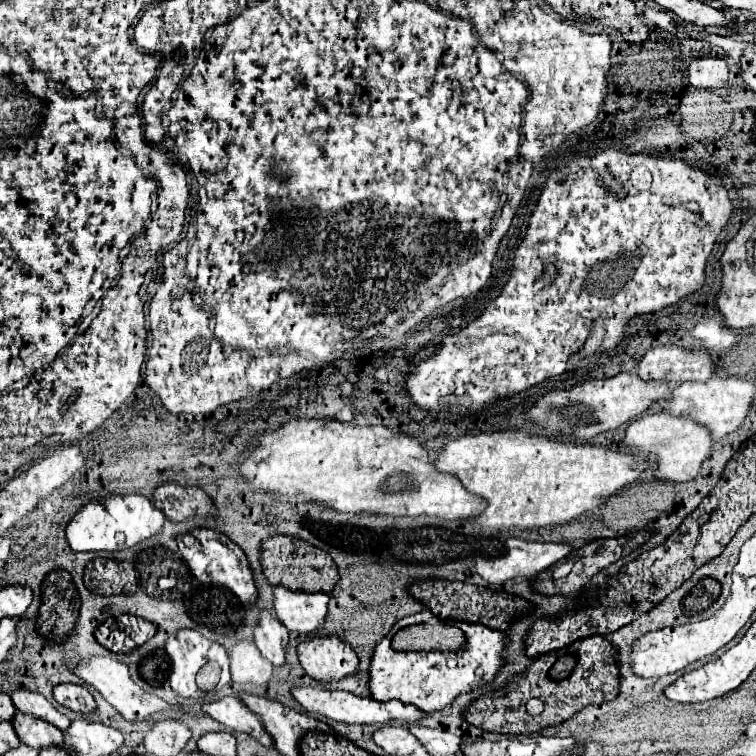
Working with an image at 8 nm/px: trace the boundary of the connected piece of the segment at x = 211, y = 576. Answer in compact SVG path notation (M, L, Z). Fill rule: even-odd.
M194 530L188 536L180 536L178 538L178 546L182 552L182 558L186 560L186 564L190 566L192 574L204 582L204 584L220 584L230 588L244 606L254 606L256 598L258 598L258 588L254 584L254 574L252 568L246 560L246 556L242 554L240 558L236 558L236 544L228 538L224 538L224 534L214 532L214 530Z

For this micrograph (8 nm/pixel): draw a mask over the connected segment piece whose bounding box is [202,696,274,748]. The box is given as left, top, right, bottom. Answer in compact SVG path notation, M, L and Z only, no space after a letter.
M224 696L224 698L218 698L218 700L210 702L210 704L204 704L202 710L206 714L210 714L214 720L218 720L220 724L224 724L226 728L250 734L262 746L274 748L274 740L266 732L260 716L254 714L240 698L236 698L236 696Z

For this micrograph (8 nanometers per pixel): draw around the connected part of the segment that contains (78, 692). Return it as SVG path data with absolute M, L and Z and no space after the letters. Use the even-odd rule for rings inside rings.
M58 684L54 688L54 700L80 714L92 714L96 710L92 694L80 684Z

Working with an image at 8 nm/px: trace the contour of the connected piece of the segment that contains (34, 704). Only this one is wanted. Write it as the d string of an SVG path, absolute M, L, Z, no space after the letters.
M18 690L18 692L12 694L12 702L14 702L18 712L42 718L42 720L54 724L56 728L60 728L62 732L70 726L70 720L64 714L60 714L42 694L28 692L28 690Z

